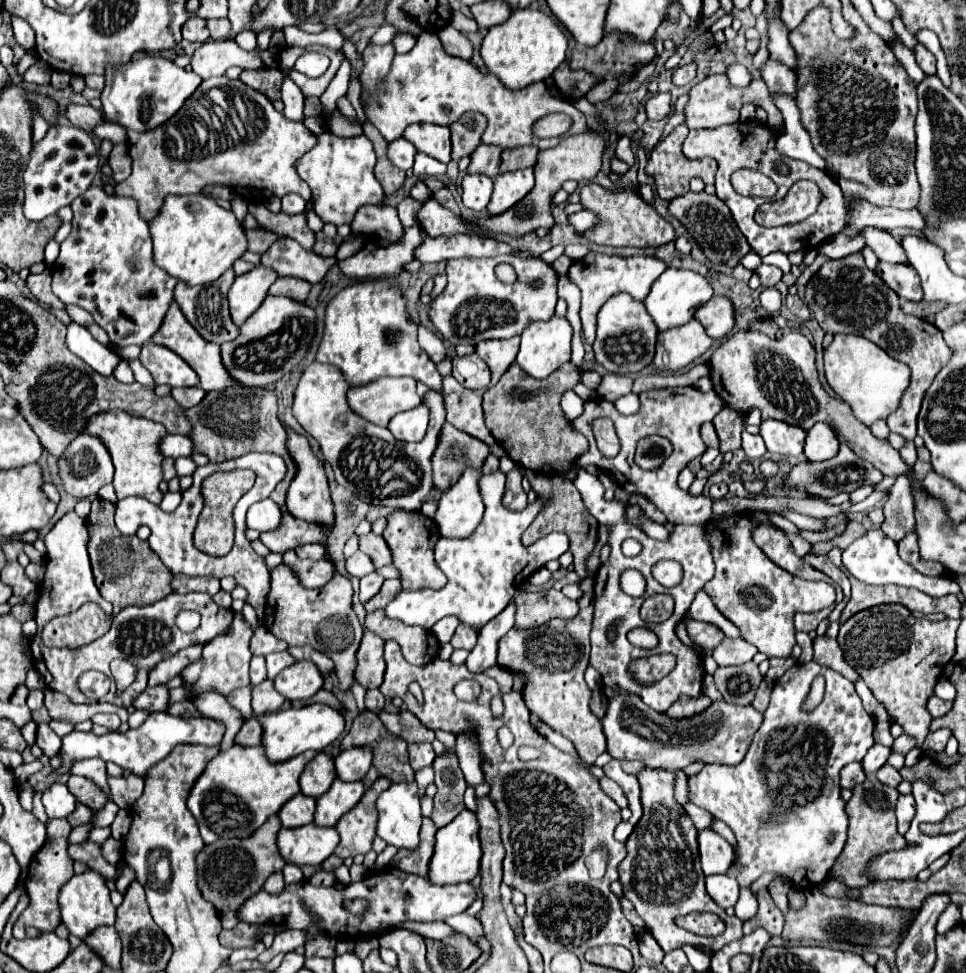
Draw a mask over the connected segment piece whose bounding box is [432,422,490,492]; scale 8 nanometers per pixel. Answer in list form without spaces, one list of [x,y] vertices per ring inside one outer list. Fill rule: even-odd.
[[[446,422],[440,434],[438,448],[432,456],[434,484],[444,492],[448,486],[452,486],[452,482],[456,482],[464,466],[482,468],[488,454],[490,448],[484,446],[484,442],[456,430],[454,426],[448,426]]]

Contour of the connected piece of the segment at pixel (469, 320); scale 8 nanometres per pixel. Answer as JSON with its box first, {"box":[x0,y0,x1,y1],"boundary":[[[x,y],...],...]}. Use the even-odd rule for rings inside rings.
{"box":[430,258,558,344],"boundary":[[[452,258],[446,262],[448,286],[444,292],[432,300],[430,320],[434,328],[452,344],[472,344],[492,338],[512,338],[522,334],[522,330],[534,320],[548,320],[554,316],[556,306],[556,282],[558,274],[540,258]],[[498,264],[510,264],[516,268],[518,280],[514,284],[504,284],[496,278],[494,268]],[[540,280],[542,286],[534,288],[532,282]]]}

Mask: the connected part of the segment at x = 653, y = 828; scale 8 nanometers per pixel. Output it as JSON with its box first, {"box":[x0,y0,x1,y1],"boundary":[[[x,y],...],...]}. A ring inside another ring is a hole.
{"box":[620,768,742,952],"boundary":[[[642,768],[638,772],[638,782],[642,786],[642,806],[644,816],[634,828],[632,836],[626,842],[628,856],[620,864],[620,882],[624,884],[624,894],[634,902],[636,912],[646,922],[646,930],[654,934],[656,942],[664,952],[682,948],[686,944],[694,948],[706,948],[718,952],[724,944],[742,938],[742,920],[736,916],[728,916],[706,892],[704,888],[704,872],[700,868],[698,854],[698,830],[686,810],[674,798],[674,772]],[[690,912],[714,912],[718,914],[726,930],[720,936],[706,938],[696,936],[684,928],[678,928],[674,920],[678,916],[686,916]]]}

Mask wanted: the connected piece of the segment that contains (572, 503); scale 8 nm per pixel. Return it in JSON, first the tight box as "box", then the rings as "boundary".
{"box":[522,470,598,580],"boundary":[[[522,470],[524,476],[530,480],[530,486],[536,490],[536,494],[544,494],[544,498],[552,498],[552,504],[548,504],[538,516],[536,520],[526,528],[526,532],[522,534],[522,544],[530,546],[542,536],[550,534],[550,530],[558,530],[558,532],[566,532],[570,538],[570,552],[574,554],[574,572],[584,580],[584,578],[592,578],[594,574],[588,570],[586,560],[592,554],[592,550],[596,548],[598,542],[598,522],[596,518],[592,518],[592,514],[588,512],[588,508],[584,506],[580,492],[576,490],[576,486],[568,480],[562,478],[550,478],[532,470]]]}

